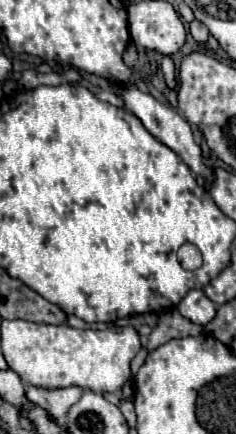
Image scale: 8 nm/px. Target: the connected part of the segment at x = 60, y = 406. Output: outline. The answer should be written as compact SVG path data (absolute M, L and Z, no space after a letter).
M37 386L27 388L27 398L35 402L37 406L45 408L47 412L51 412L53 416L65 416L69 408L81 398L81 394L83 390L79 386L69 386L61 390L47 390L47 388L37 388Z

